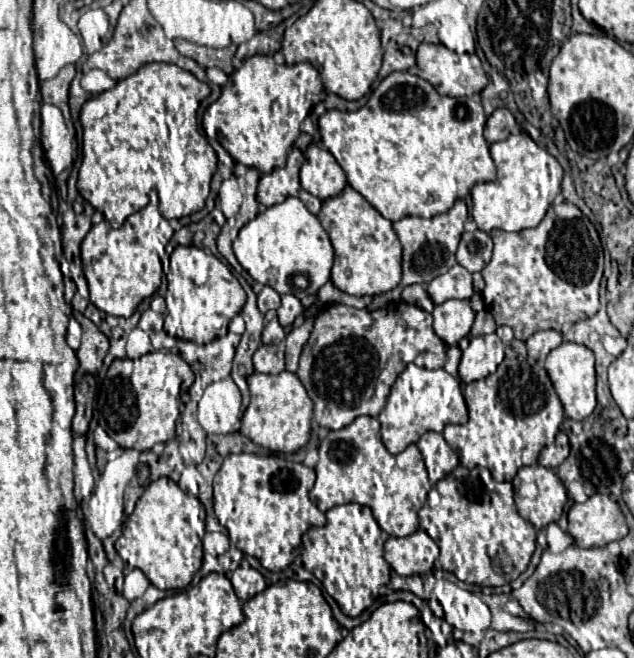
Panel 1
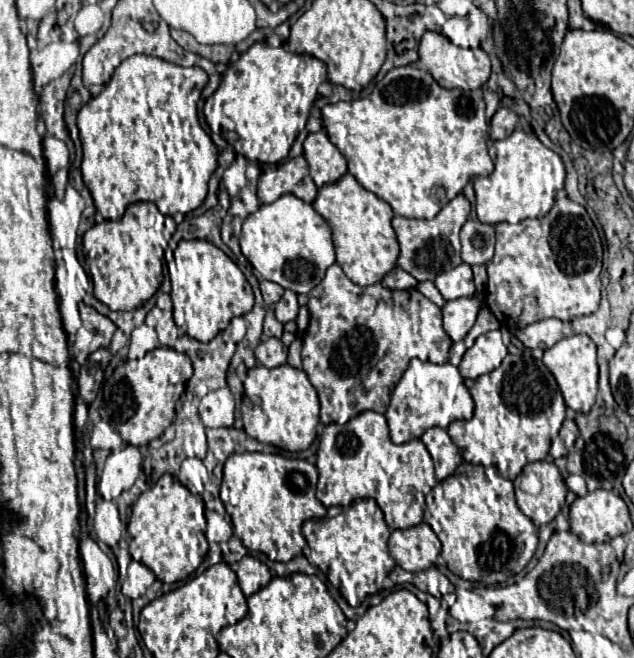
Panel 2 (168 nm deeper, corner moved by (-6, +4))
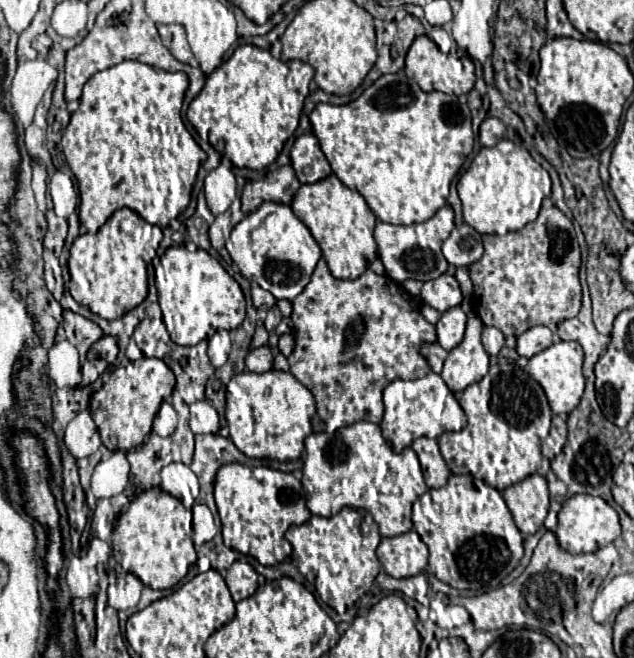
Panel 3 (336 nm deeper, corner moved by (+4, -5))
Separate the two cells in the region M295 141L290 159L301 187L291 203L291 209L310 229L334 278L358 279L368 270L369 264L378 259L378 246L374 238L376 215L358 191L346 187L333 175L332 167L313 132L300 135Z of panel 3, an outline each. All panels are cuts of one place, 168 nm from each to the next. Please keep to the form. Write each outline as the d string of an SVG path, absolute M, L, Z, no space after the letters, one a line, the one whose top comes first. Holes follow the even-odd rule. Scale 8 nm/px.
M313 132L300 135L295 141L290 151L290 159L301 184L317 183L333 174L332 167Z
M332 174L317 183L301 184L291 203L291 209L310 229L312 237L322 250L328 270L335 279L358 279L368 270L369 264L378 259L378 246L374 238L376 215L362 195L355 189L346 187L336 175Z

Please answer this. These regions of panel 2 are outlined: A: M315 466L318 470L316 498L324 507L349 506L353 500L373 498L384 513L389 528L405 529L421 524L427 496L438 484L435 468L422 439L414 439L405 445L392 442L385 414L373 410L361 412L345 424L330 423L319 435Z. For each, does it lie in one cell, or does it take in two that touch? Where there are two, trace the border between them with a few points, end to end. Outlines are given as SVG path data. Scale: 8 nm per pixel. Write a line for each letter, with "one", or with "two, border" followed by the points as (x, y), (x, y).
A: one

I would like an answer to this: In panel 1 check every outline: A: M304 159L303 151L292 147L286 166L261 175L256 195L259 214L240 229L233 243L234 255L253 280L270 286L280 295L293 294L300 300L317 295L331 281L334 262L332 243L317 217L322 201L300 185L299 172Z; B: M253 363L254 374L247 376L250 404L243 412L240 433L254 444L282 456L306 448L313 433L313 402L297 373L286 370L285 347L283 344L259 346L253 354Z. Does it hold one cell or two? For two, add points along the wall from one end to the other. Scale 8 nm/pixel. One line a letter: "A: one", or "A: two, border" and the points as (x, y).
A: two, border (260, 208), (280, 203), (286, 197), (294, 195), (316, 215)
B: two, border (285, 370), (274, 374), (254, 371)

